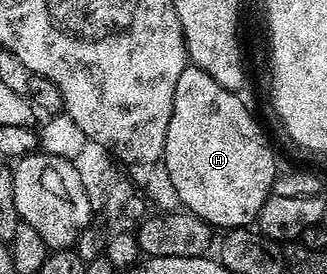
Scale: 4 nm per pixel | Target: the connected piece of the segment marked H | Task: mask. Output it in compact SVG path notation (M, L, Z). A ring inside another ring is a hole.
M188 64L176 80L176 96L172 100L172 120L168 120L168 136L161 161L172 176L172 185L180 195L182 206L189 213L202 218L212 228L223 226L223 231L249 227L257 223L258 213L268 200L275 178L279 177L274 150L262 131L262 126L250 115L250 110L238 99L235 91L224 88L198 66Z

